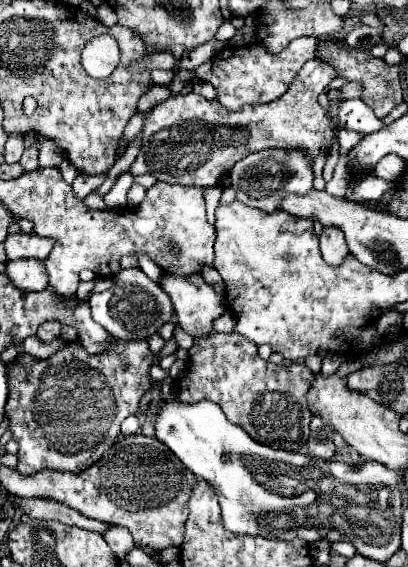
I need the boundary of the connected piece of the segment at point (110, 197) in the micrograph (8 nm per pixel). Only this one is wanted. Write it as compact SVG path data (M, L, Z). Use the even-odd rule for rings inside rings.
M128 170L128 172L124 172L124 174L120 174L120 176L118 176L118 180L114 182L112 190L104 196L104 202L106 202L110 208L124 210L124 208L126 208L126 194L128 194L128 190L130 190L132 182L134 182L134 176L132 176L132 172L130 172L130 170Z

